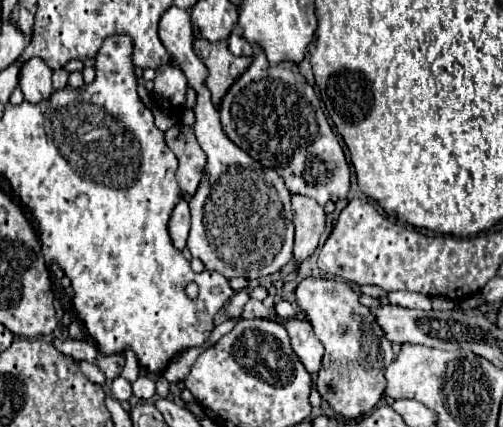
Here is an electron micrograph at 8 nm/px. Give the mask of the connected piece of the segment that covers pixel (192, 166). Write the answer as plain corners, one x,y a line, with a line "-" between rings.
175,124
173,128
169,128
165,132
165,140
179,160
179,168
175,174
179,188
185,194
193,196
197,192
199,180
203,176
205,152
201,150
201,146
193,134
193,128
183,126
183,124

